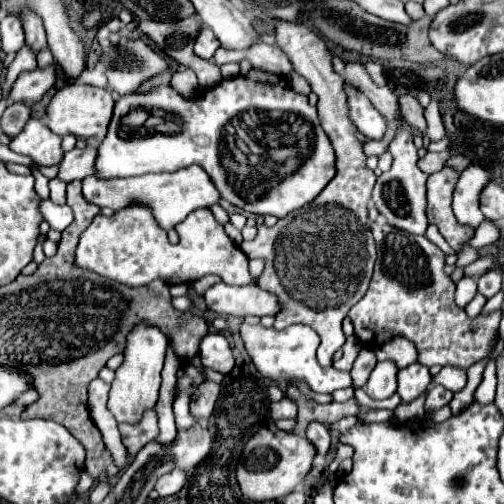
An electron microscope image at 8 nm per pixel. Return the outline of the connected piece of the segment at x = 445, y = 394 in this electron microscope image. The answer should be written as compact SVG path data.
M435 385L429 393L427 393L427 409L425 411L437 411L437 409L441 409L443 405L447 405L449 401L451 401L451 397L453 397L453 393L449 391L449 389L445 389L445 387L441 387L441 385Z

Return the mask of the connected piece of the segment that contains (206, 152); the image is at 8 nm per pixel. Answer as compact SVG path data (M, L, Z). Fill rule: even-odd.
M255 67L235 79L223 79L193 99L181 97L171 85L121 97L115 103L109 133L99 145L95 167L97 177L109 179L173 173L193 163L207 171L229 203L255 215L275 217L285 217L293 209L311 203L337 173L335 149L321 129L317 109L309 105L305 95L295 93L285 77ZM139 107L157 107L181 115L181 133L135 137L131 129L125 135L123 117Z

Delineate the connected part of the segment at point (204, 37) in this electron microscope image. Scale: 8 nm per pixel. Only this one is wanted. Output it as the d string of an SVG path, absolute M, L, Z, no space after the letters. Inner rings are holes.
M201 27L199 35L197 35L197 39L195 39L195 53L197 53L199 57L203 57L203 59L211 59L219 45L221 45L221 43L217 41L217 37L215 37L209 29Z

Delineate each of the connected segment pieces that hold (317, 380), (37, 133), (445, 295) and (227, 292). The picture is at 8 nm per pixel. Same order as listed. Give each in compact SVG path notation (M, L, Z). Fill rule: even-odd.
M241 323L239 335L243 339L243 345L255 363L257 371L271 379L271 381L285 381L285 383L305 383L315 393L333 393L335 389L343 389L351 385L351 375L347 371L339 371L335 367L325 369L317 361L316 351L319 347L319 335L313 327L297 323L283 331L277 329L265 329L263 325L247 325Z
M31 117L25 129L9 143L15 153L29 155L37 165L57 165L61 163L61 137L45 127L39 119Z
M373 223L371 231L377 243L375 273L365 297L349 311L349 319L355 325L357 339L365 345L375 347L375 345L383 345L385 341L391 341L393 337L407 337L417 345L419 363L425 367L451 365L459 369L469 369L471 365L487 359L491 347L495 345L495 335L499 331L501 309L491 315L479 315L477 319L467 317L467 313L453 303L453 281L449 275L445 275L445 255L437 245L433 245L427 237L423 239L413 237L387 223L385 225Z
M221 281L217 285L211 285L203 297L207 307L219 315L263 317L263 315L277 315L277 311L281 309L277 297L269 291L263 291L255 283L239 287Z

